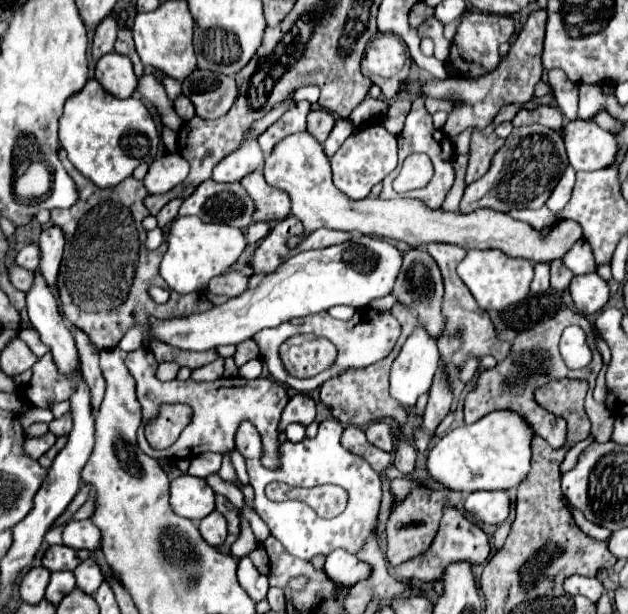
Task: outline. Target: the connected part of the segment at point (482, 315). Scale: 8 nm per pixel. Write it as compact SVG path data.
M434 243L434 245L426 245L428 253L436 259L440 271L442 271L442 277L444 277L444 287L446 287L446 293L444 293L444 303L442 303L442 313L446 317L446 331L444 335L438 339L438 349L440 349L440 357L442 361L450 367L450 365L462 365L468 355L474 355L474 357L484 357L484 355L492 355L496 357L498 361L502 361L508 353L510 353L510 347L508 343L500 343L496 339L496 333L494 333L494 325L488 317L488 313L484 309L478 307L478 303L474 301L472 293L466 289L466 285L462 285L462 279L458 277L456 273L456 267L458 263L462 261L462 257L466 255L466 251L458 245L446 245L446 243Z

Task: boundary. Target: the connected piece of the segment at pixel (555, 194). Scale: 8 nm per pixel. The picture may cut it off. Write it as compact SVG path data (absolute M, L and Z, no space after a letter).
M568 165L566 173L564 173L562 179L558 181L558 185L556 185L556 189L552 191L550 199L546 201L546 205L548 205L554 213L560 211L560 209L570 201L570 193L572 193L572 187L574 187L574 175L576 175L576 171L570 169L570 165Z

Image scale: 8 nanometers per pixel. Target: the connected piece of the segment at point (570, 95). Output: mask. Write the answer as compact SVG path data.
M552 69L548 71L548 83L554 91L556 105L562 109L566 119L576 119L576 109L578 109L578 85L572 83L564 71Z

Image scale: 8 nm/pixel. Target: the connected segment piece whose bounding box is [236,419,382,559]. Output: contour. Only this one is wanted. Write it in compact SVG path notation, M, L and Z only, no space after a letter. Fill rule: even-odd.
M334 419L322 421L318 427L316 437L304 437L298 443L284 441L280 445L280 457L282 457L282 469L280 471L266 471L260 465L260 433L250 425L250 421L242 421L236 433L236 449L244 455L248 475L250 475L250 485L254 489L254 511L268 523L272 535L290 551L292 555L300 559L312 559L314 555L328 555L330 551L342 547L348 553L356 553L364 539L370 535L370 531L376 527L376 517L380 509L380 499L382 499L382 489L380 489L380 477L362 457L354 457L354 453L346 451L340 445L340 435L342 435L342 425ZM272 481L280 481L292 487L314 487L320 483L334 483L340 485L342 489L348 491L348 505L340 517L334 519L322 519L318 517L306 503L302 501L282 501L282 503L272 503L264 495L264 487Z

